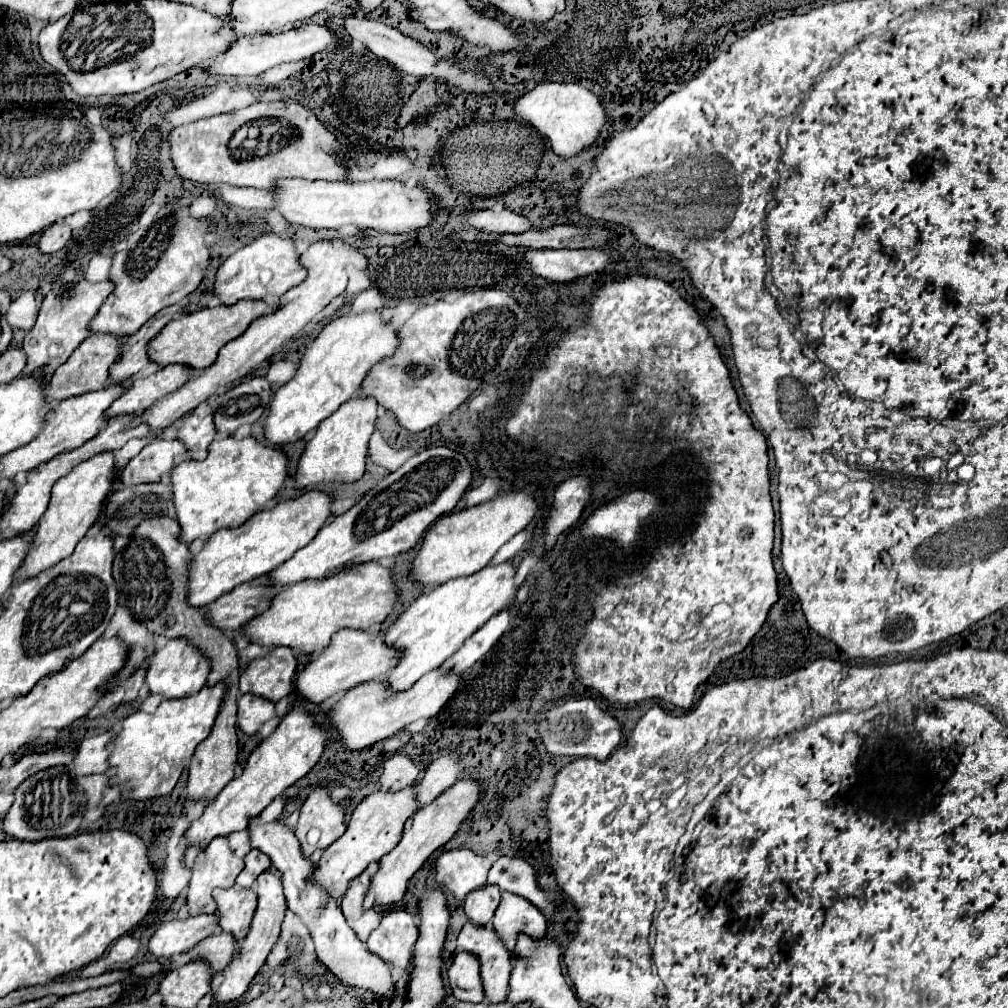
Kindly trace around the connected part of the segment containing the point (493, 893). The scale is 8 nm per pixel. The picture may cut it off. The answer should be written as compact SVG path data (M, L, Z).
M488 885L488 889L476 889L476 893L468 893L464 899L464 913L470 919L470 923L486 927L492 917L496 907L500 905L500 889L496 885Z

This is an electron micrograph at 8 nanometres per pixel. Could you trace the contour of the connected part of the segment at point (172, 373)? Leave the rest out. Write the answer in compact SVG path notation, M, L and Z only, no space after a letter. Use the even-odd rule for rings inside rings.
M168 365L144 379L134 379L132 385L112 403L104 415L110 419L118 415L142 413L168 393L180 389L188 381L188 375L190 369L184 369L184 365Z

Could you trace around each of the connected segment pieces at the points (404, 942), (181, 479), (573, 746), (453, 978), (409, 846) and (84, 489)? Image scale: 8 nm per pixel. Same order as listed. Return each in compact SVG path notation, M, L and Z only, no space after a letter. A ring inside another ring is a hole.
M390 911L382 917L380 927L370 933L366 947L370 953L392 963L394 967L406 969L412 959L416 939L418 927L414 917L406 911Z
M218 439L208 447L204 461L184 461L172 469L172 501L182 527L180 541L206 541L216 529L238 527L248 521L258 505L268 503L286 479L288 459L274 447L260 445L256 439Z
M592 697L570 699L550 711L546 711L538 721L538 735L552 755L568 755L568 757L596 757L606 759L622 741L620 723L602 711Z
M472 953L454 955L452 965L448 967L448 985L458 1001L480 1003L484 999L480 973L476 969L476 959L472 957Z
M460 779L456 785L452 785L448 791L444 791L440 797L436 797L428 807L424 807L422 811L416 811L408 821L406 827L402 831L402 839L398 841L398 845L384 855L378 865L378 873L372 877L368 893L366 893L366 901L364 901L364 909L372 909L372 907L390 907L394 903L398 903L406 889L408 889L408 881L414 877L414 873L422 867L422 863L438 849L442 847L460 827L460 823L466 819L466 815L474 809L474 805L478 803L480 797L480 785L474 779Z
M100 453L92 459L76 465L68 475L64 475L52 487L52 497L50 497L48 509L44 511L40 523L36 525L32 547L30 547L26 559L24 559L24 565L14 575L14 583L36 577L44 569L50 569L52 565L56 565L64 557L72 555L76 543L94 525L108 493L112 491L112 479L110 479L114 475L112 469L114 469L112 453Z

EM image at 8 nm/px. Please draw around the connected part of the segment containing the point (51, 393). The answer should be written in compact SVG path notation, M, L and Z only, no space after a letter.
M90 335L88 339L84 339L76 347L76 351L68 357L68 361L62 363L54 371L50 385L48 385L48 391L46 391L46 403L64 401L64 399L70 399L76 395L84 395L84 393L90 393L96 389L104 389L104 385L108 383L108 369L110 369L112 361L116 361L116 357L120 355L120 345L124 341L126 339L112 337L112 335Z

